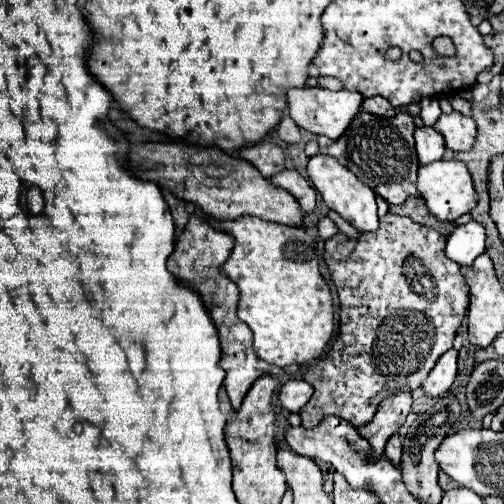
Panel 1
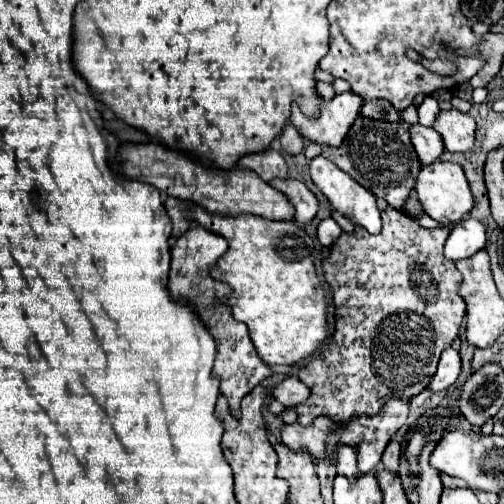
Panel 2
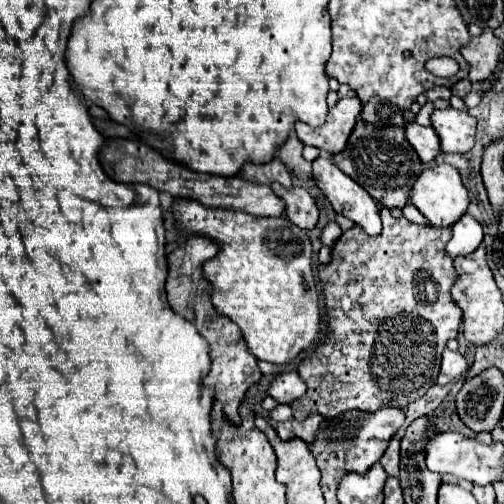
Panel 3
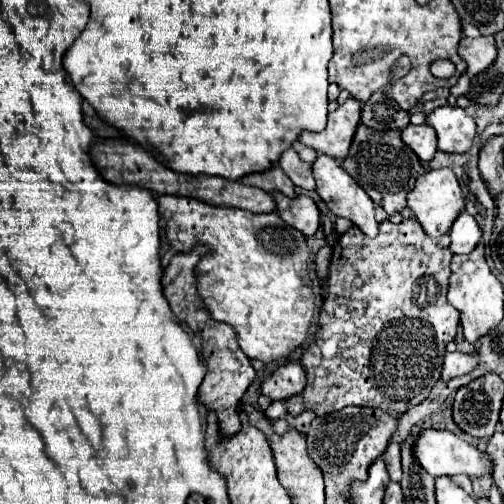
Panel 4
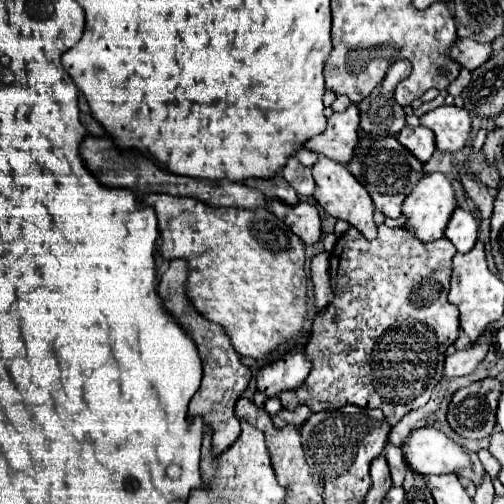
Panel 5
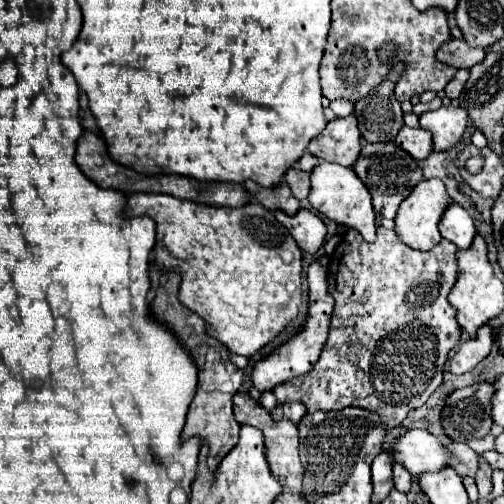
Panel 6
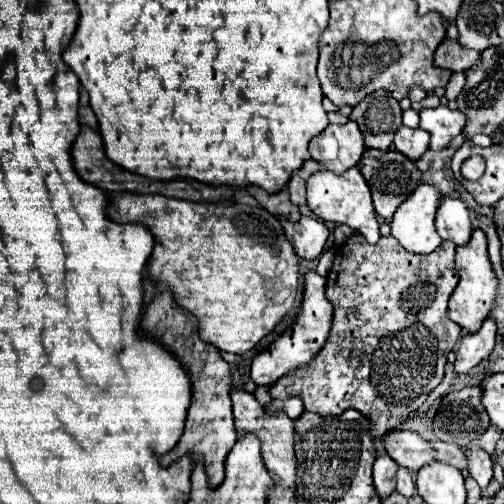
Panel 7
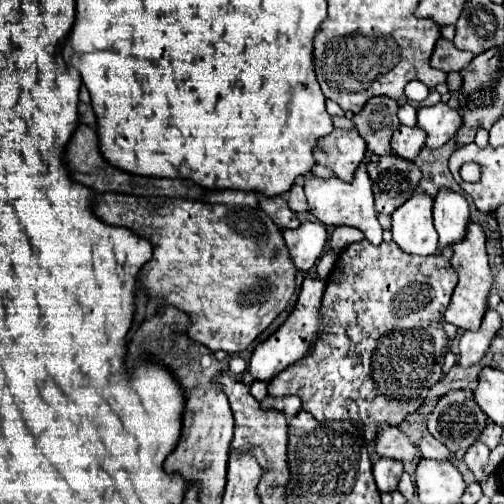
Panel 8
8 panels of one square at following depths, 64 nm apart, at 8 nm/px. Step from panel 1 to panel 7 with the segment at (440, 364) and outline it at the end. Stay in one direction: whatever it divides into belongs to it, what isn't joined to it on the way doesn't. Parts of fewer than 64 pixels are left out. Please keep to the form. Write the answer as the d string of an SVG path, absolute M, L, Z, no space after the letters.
M492 318L484 320L482 328L476 334L466 334L460 340L460 350L456 354L454 370L456 372L468 372L474 368L480 360L488 358L496 342L496 322Z

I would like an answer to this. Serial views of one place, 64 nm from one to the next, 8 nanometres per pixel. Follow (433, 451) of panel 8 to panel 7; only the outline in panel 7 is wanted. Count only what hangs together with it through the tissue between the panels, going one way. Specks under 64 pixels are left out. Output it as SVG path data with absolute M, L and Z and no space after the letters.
M432 440L432 450L436 452L436 458L440 462L446 462L450 466L456 466L458 470L466 468L466 458L464 458L464 450L454 446L454 444L444 444L440 440Z

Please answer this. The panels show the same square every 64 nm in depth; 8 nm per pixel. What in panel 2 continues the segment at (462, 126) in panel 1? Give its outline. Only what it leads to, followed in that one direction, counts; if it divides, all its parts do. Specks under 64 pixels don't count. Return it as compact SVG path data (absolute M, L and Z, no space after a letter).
M440 110L432 128L442 136L448 152L468 152L474 146L476 122L460 110Z

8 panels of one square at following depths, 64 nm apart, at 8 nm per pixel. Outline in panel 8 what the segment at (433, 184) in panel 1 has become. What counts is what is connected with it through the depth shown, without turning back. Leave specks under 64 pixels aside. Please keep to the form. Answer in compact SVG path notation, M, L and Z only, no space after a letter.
M414 194L392 214L392 240L402 252L430 256L438 248L436 228L432 224L432 196Z

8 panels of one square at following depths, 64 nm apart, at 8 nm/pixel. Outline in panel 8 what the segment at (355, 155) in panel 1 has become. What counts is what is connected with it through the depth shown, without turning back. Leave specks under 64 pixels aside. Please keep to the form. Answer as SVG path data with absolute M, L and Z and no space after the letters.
M372 156L368 164L368 174L374 182L376 210L382 214L392 214L400 208L418 188L422 172L414 162L400 156Z

